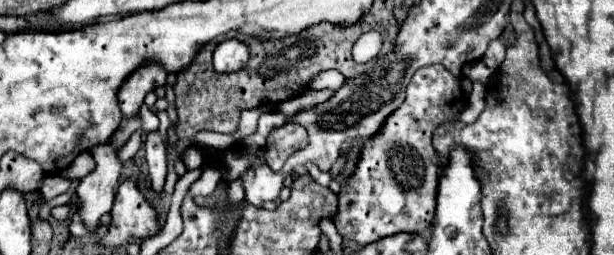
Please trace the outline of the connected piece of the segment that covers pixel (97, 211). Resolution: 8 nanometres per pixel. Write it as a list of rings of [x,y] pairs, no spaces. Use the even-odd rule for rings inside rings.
[[[110,143],[94,147],[92,155],[96,159],[96,169],[80,181],[76,193],[80,199],[80,219],[90,233],[96,233],[100,217],[112,209],[122,163],[118,161],[116,149],[112,149]]]

